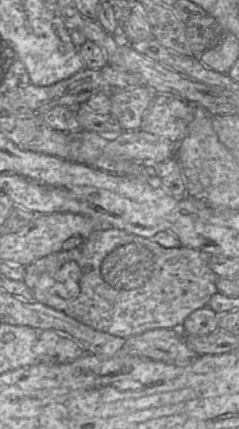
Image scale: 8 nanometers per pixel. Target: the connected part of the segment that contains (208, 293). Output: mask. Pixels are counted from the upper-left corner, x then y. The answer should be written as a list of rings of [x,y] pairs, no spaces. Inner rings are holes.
[[[109,228],[93,231],[77,247],[66,251],[61,250],[42,257],[34,263],[25,266],[25,275],[23,282],[32,292],[35,302],[49,306],[55,310],[61,311],[77,321],[92,327],[95,330],[118,336],[129,338],[152,329],[180,329],[184,320],[194,311],[204,308],[209,304],[210,298],[218,291],[216,280],[217,276],[210,266],[209,254],[184,246],[176,248],[166,248],[156,241],[149,238],[133,235],[120,229]]]

